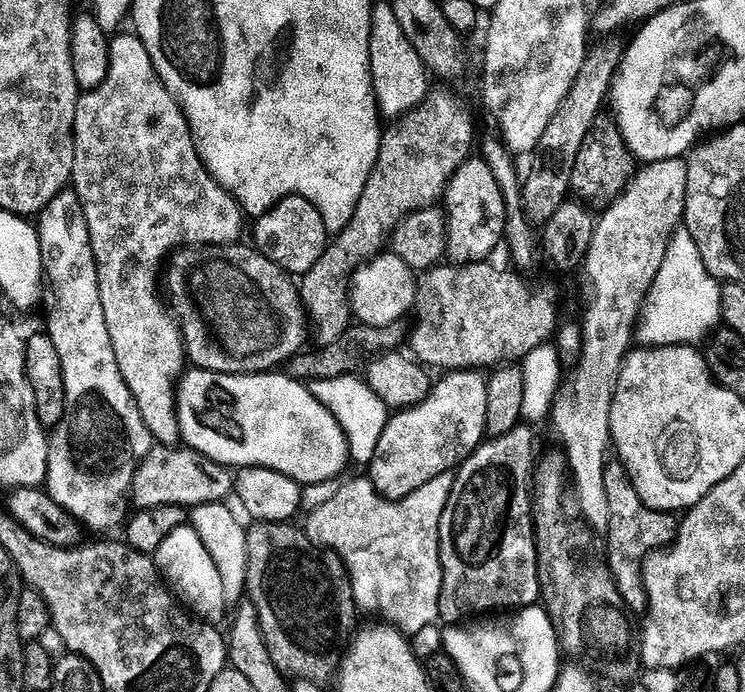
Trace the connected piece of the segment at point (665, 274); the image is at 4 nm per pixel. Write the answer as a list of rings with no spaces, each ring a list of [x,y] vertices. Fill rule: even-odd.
[[[680,228],[672,237],[661,268],[644,304],[646,330],[638,338],[653,347],[696,346],[706,333],[720,324],[723,287],[705,265],[696,239],[688,230]]]

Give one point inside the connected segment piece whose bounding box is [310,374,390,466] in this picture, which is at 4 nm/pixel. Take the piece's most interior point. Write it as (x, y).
(362, 416)

